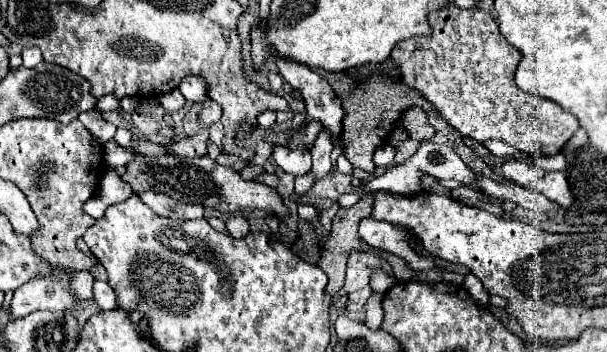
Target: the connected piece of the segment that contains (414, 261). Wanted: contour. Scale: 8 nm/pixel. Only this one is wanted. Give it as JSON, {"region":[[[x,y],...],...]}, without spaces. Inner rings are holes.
{"region":[[[364,218],[360,222],[360,236],[372,248],[400,256],[408,264],[408,268],[414,272],[426,272],[426,270],[436,268],[432,256],[422,256],[414,252],[408,244],[406,232],[390,222],[378,222],[372,218]]]}

